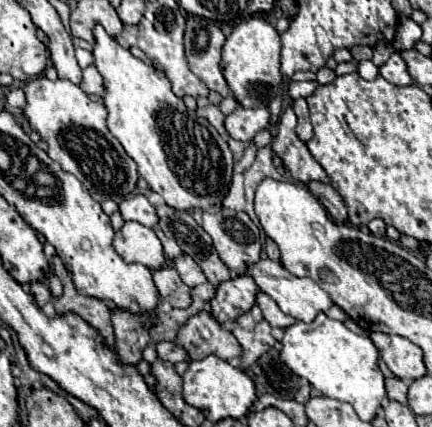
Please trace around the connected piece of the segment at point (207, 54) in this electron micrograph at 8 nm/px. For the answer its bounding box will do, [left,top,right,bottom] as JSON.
[184,16,230,98]

